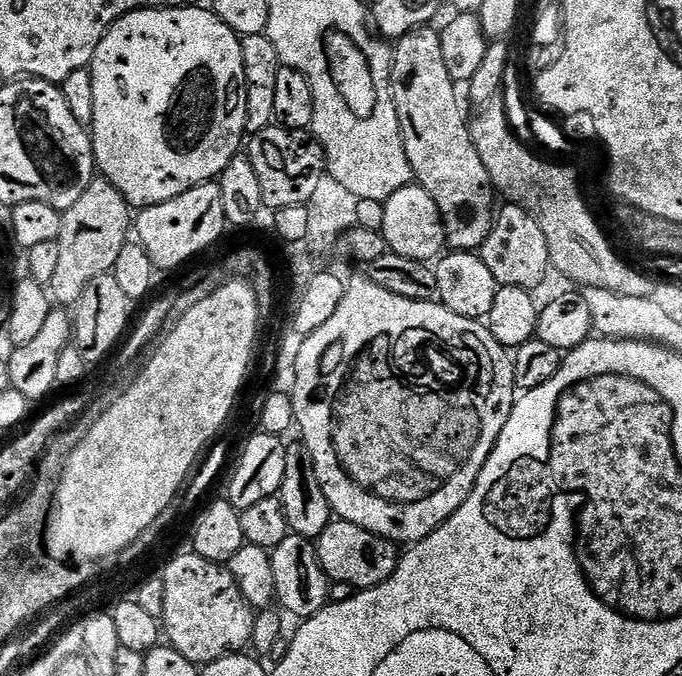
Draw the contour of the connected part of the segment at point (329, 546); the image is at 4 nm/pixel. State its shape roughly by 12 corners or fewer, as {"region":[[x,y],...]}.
{"region":[[333,518],[316,537],[333,585],[389,580],[401,549],[354,522]]}

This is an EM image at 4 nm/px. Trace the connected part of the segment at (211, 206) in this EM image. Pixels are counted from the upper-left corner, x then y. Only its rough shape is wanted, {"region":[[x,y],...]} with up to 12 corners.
{"region":[[219,183],[139,209],[157,270],[180,268],[226,229]]}

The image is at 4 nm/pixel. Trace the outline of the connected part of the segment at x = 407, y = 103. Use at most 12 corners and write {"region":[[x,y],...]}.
{"region":[[435,27],[392,48],[415,183],[449,249],[476,252],[498,193]]}

